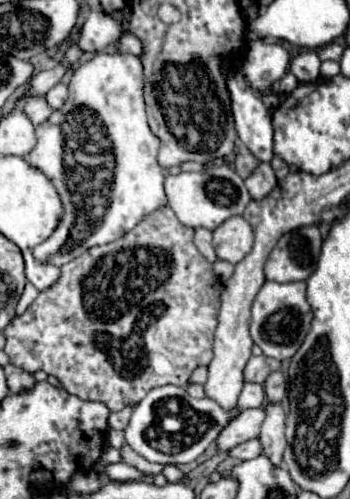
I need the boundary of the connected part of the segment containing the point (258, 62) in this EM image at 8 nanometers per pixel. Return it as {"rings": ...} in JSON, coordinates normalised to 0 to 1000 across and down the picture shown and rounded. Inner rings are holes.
{"rings":[[[731,78],[709,86],[703,118],[697,118],[697,150],[726,178],[749,182],[749,202],[766,218],[794,210],[794,194],[771,186],[771,170],[800,162],[829,126],[829,106],[800,86],[766,86],[754,78]]]}

